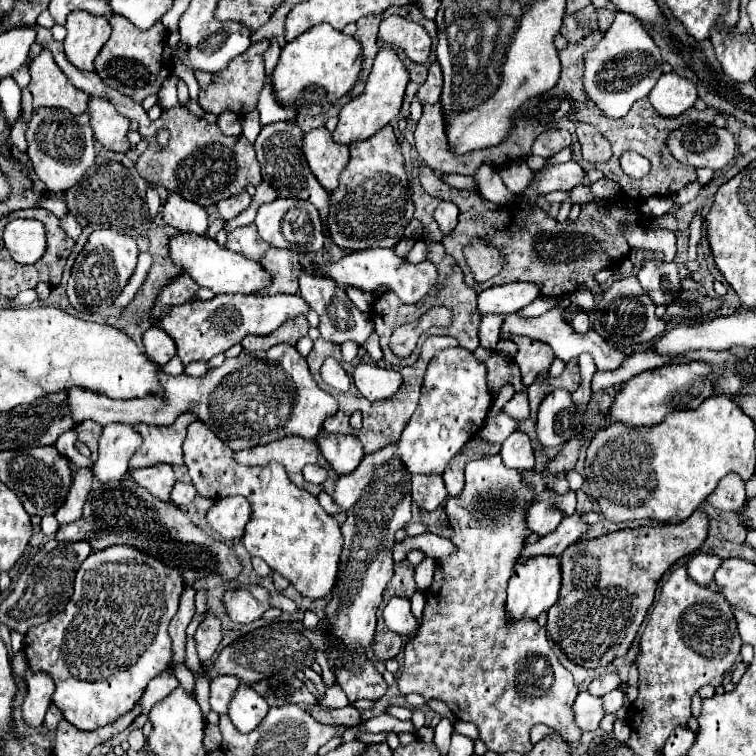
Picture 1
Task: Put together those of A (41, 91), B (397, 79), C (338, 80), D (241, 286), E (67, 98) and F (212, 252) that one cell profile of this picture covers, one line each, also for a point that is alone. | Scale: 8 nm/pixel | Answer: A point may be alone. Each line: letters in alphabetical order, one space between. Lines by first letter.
A E
B
C
D F

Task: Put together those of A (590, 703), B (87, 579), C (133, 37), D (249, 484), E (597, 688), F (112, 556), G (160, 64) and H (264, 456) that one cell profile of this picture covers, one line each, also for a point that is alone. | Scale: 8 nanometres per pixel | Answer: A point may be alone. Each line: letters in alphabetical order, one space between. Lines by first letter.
A
B F
C G
D
E
H

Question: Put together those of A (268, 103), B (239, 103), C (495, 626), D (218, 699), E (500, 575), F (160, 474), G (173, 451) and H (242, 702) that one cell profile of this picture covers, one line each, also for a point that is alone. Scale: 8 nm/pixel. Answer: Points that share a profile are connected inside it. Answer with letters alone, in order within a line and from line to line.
A
B
C E
D
F
G
H

